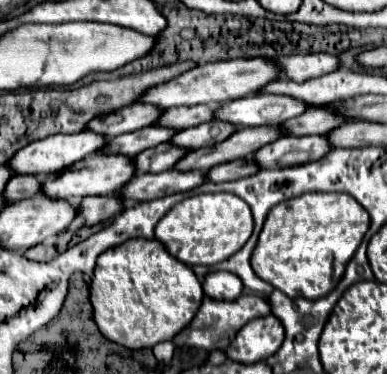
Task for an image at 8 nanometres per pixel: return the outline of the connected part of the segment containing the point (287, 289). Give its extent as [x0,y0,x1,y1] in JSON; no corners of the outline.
[251,193,369,299]

